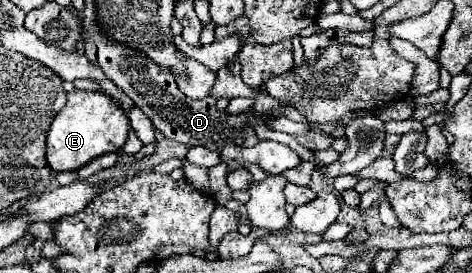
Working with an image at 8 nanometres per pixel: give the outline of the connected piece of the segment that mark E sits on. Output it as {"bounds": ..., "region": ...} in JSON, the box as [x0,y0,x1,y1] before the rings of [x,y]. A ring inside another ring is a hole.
{"bounds":[46,90,130,172],"region":[[[72,90],[68,94],[66,106],[56,114],[48,138],[46,138],[46,162],[54,172],[64,170],[78,170],[80,166],[88,164],[90,160],[106,154],[116,152],[128,136],[130,122],[108,96],[100,92],[88,92],[88,90]]]}

